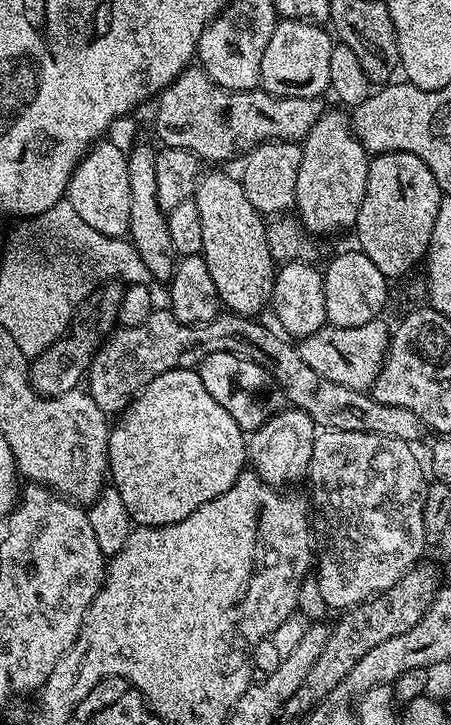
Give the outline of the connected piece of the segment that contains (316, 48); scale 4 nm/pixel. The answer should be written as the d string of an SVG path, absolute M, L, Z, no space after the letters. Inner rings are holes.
M281 19L270 34L270 43L266 54L262 54L260 88L271 96L289 96L290 98L323 97L330 88L330 50L334 43L328 37L329 29L310 20Z

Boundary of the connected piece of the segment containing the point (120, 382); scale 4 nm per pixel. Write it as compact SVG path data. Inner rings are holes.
M153 310L142 326L117 327L96 351L92 367L86 373L87 391L103 412L119 414L147 384L154 382L156 375L166 374L166 370L175 368L195 369L211 352L229 352L265 368L284 391L287 403L293 409L310 414L317 429L382 434L411 445L426 435L422 418L418 418L414 410L386 406L367 391L338 386L338 382L322 378L322 374L310 370L310 366L302 362L300 349L291 339L285 338L279 331L271 332L258 321L250 316L221 314L209 324L180 324L170 310Z

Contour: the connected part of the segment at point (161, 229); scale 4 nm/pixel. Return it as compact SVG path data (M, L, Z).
M137 139L136 144L127 152L128 169L130 170L130 226L128 236L130 243L136 248L139 261L144 264L149 274L163 282L171 281L172 272L176 268L177 257L172 250L168 217L165 209L158 204L158 170L156 169L155 147Z

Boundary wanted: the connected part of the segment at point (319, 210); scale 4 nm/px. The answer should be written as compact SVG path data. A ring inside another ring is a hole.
M325 110L318 122L302 141L302 162L298 166L295 215L313 237L332 236L335 232L355 229L358 210L362 210L362 198L366 194L366 178L370 153L354 135L354 125L349 113Z

